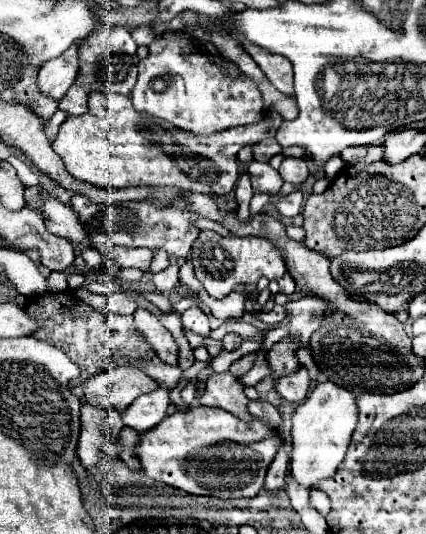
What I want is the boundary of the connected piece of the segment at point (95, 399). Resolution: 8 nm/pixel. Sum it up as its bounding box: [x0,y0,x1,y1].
[82,366,160,410]

